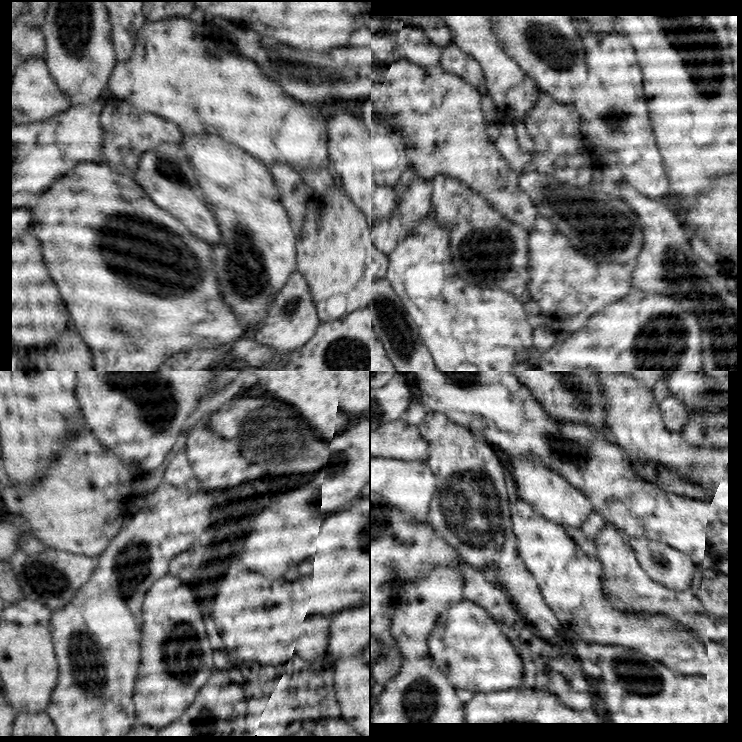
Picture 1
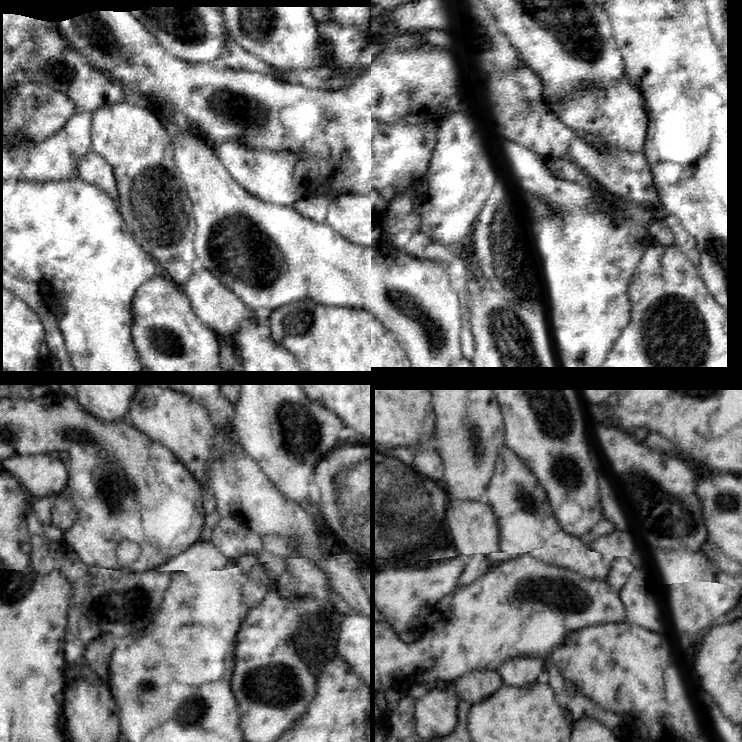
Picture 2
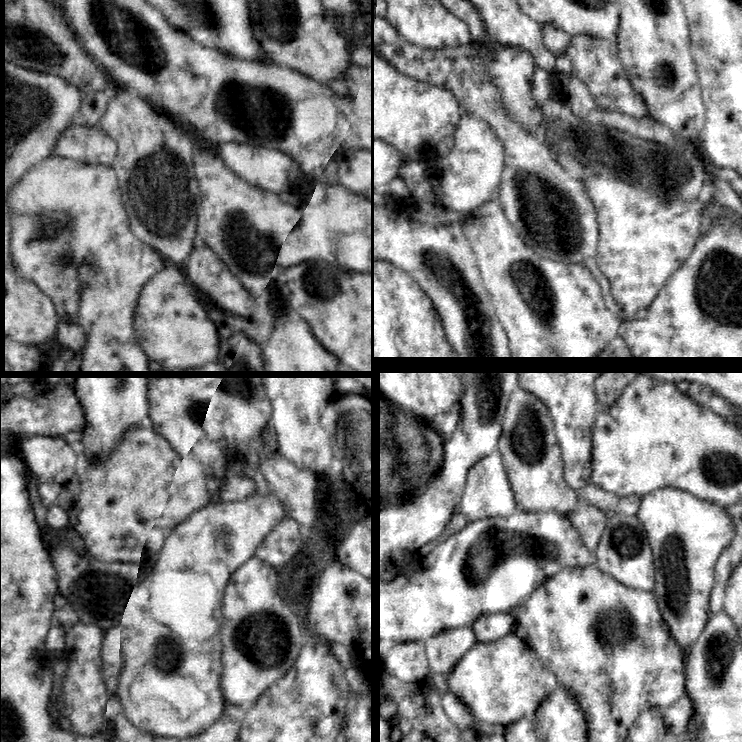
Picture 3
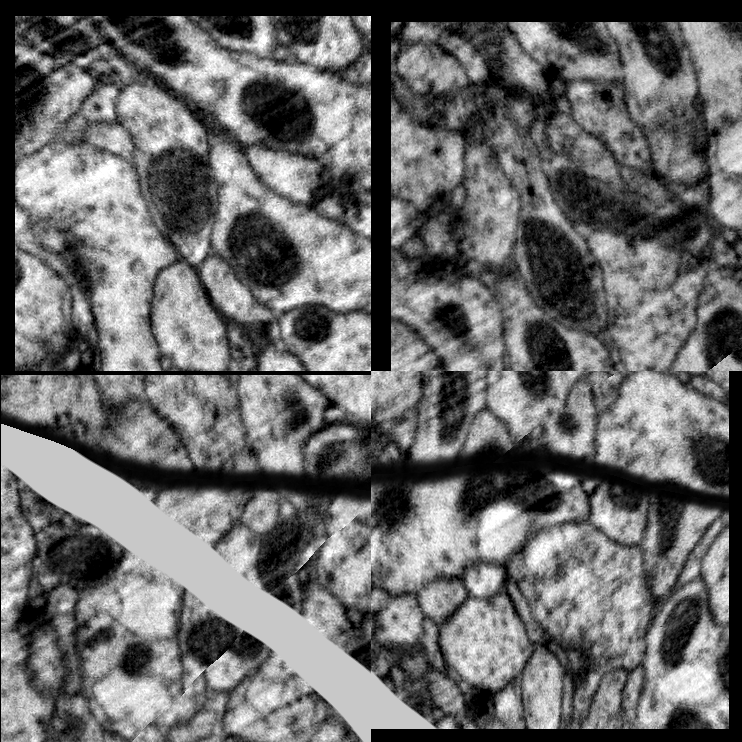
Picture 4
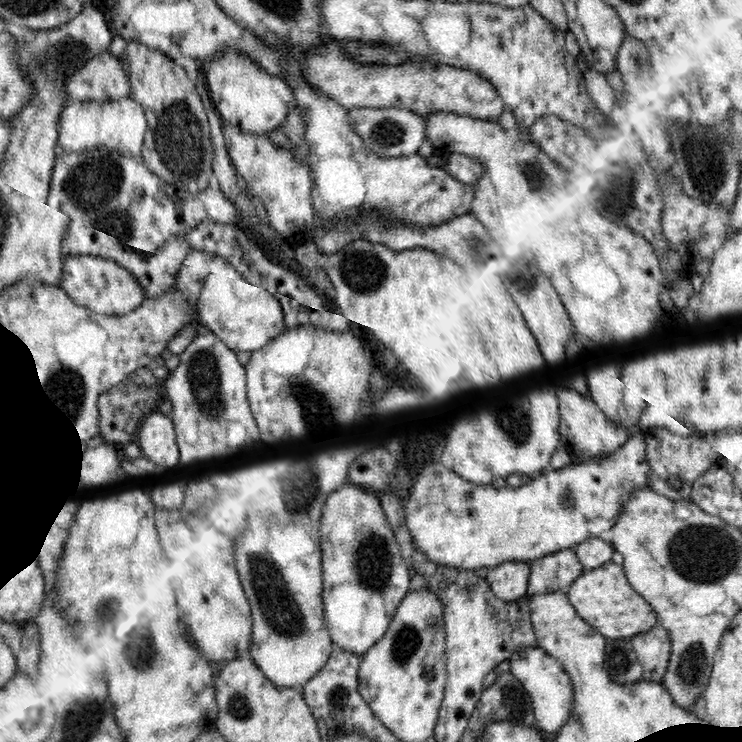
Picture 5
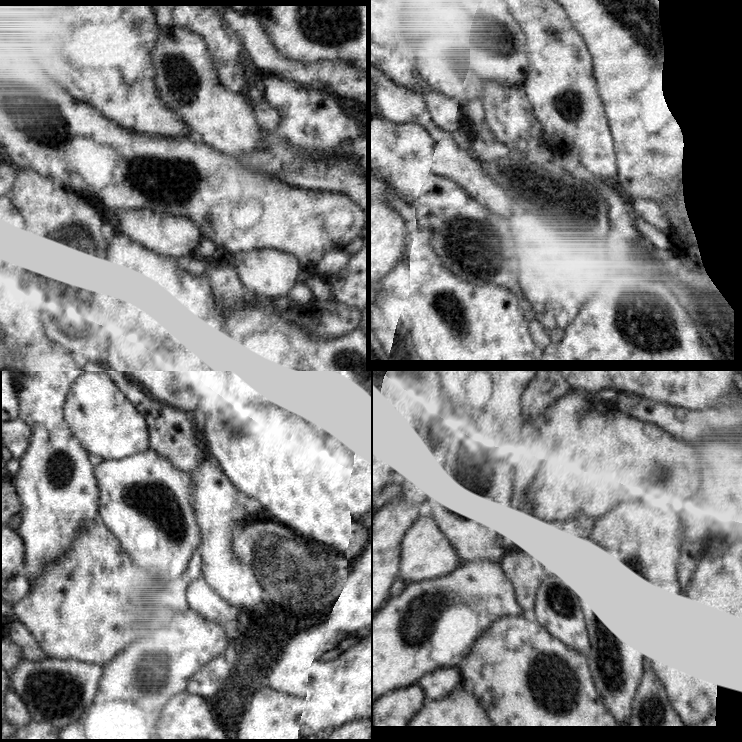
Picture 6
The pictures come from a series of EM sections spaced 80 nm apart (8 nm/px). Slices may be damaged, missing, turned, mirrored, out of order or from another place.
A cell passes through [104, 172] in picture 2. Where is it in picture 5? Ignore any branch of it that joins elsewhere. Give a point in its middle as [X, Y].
[105, 77]

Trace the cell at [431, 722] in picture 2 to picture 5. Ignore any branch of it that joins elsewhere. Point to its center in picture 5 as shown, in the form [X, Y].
[510, 581]

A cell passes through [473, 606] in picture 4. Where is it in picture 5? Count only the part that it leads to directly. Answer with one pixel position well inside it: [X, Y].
[604, 599]

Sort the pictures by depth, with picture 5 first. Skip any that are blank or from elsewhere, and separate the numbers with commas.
5, 1, 6, 3, 4, 2

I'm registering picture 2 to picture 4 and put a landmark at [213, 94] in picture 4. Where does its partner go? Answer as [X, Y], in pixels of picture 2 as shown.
[180, 106]

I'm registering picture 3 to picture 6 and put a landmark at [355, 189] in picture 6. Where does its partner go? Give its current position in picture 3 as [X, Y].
[458, 90]

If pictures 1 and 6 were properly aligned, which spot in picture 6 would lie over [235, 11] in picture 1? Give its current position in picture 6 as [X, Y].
[614, 382]

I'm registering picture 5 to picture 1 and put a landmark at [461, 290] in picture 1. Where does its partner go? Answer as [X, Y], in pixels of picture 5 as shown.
[587, 223]

